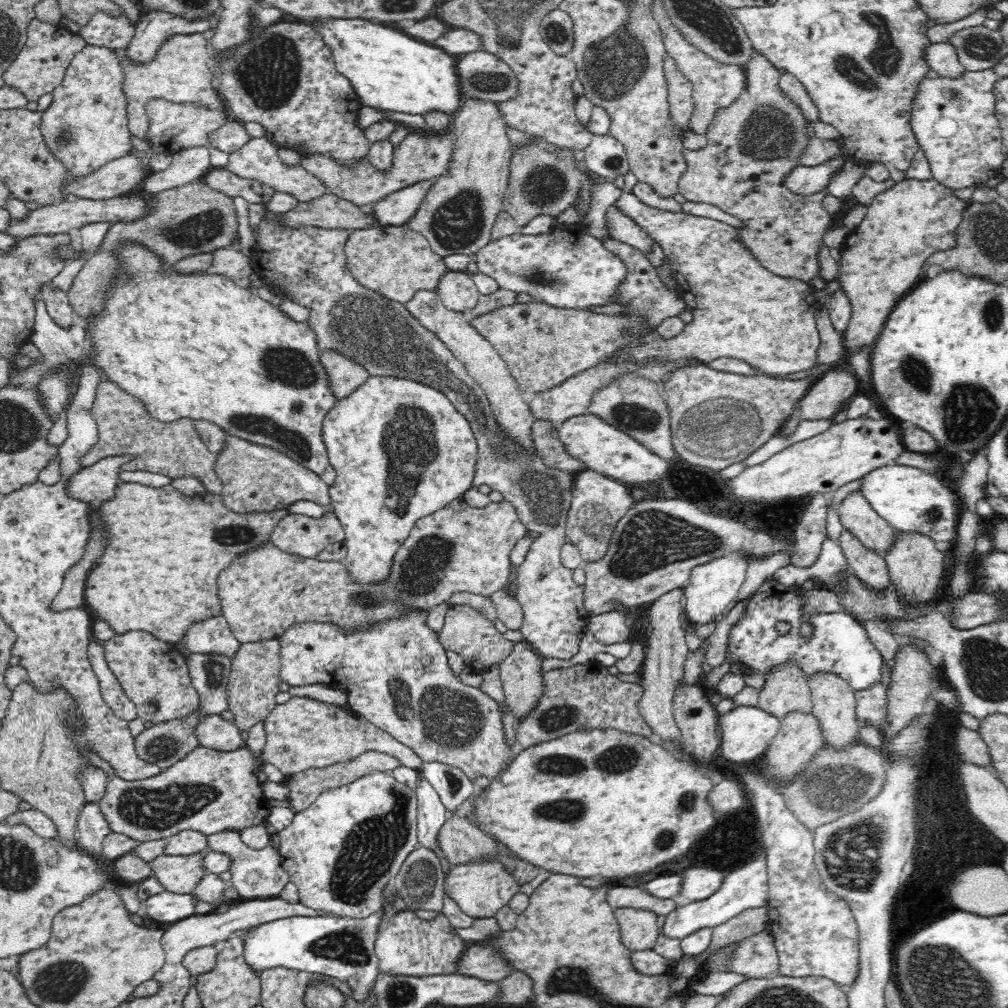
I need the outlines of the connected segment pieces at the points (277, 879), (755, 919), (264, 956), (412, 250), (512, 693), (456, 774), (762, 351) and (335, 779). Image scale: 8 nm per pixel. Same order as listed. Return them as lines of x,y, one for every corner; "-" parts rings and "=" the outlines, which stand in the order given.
228,830
228,832
207,835
207,849
229,856
231,881
241,894
242,900
278,897
280,892
284,890
284,886
290,883
290,875
283,867
282,857
277,856
270,844
266,848
254,850
242,842
239,832
=
752,908
744,910
740,915
712,928
712,939
710,946
704,952
693,956
694,960
703,964
707,958
715,954
718,950
726,948
742,940
748,938
760,930
767,928
768,908
=
381,910
366,919
292,916
266,924
256,924
248,928
242,937
245,963
258,976
281,967
330,977
347,984
353,1001
362,1004
364,1000
368,1000
368,994
381,974
375,944
378,930
385,922
386,911
=
379,225
375,228
354,230
349,233
345,251
348,255
348,269
358,279
358,283
399,303
407,303
421,290
436,291
440,279
449,271
443,258
430,248
430,243
422,235
401,227
=
526,639
514,643
514,648
510,656
499,664
499,677
502,683
504,702
497,702
499,712
509,712
515,722
522,722
530,712
538,709
541,699
546,692
546,683
544,683
544,666
542,665
542,655
534,649
532,643
526,642
=
426,761
419,774
434,785
450,815
476,790
477,784
462,769
444,761
=
624,192
623,195
617,200
616,205
624,211
624,213
631,216
632,219
636,220
640,227
646,231
655,242
662,248
662,252
666,258
666,261
671,266
674,272
674,279
676,280
676,286
678,287
679,296
686,301
686,308
688,308
693,314
693,319
690,322
685,323
682,332
679,332
676,336
672,338
664,338
662,335
656,333
648,334
642,339
632,340
632,342
624,345
623,347
617,348
612,354
605,356
597,364
614,364
614,362
619,362
619,364
648,364
648,362
661,362
661,364
670,364
670,362
676,362
680,358
690,358
695,362
700,362
701,364
706,364
712,362
712,360
718,360
718,358
735,358
736,360
741,360
757,370
760,375
767,376
768,378
776,379
786,379
786,376
790,374
798,374
810,370
815,366
817,352
820,344
820,333
818,332
816,326
816,319
814,316
815,309
818,308
819,303
814,298
816,290
808,281
795,279
794,277
783,277
773,272
768,271
762,266
762,263
754,257
754,253
742,243
742,239
738,239
740,236
740,231
730,224
724,224
718,220
712,218
705,218
700,216
694,216
690,213
684,212
668,212
666,210
660,210
654,206
650,206
642,202
636,195
632,192
=
376,750
362,751
360,755
356,755
353,759
344,759
343,761
338,761
337,763
326,765
325,767
312,767
292,775
287,782
287,784
290,785
288,799
293,802
296,811
299,811
310,806
321,792
329,788
352,782
359,776
365,775
370,771
393,771
400,765
400,759
394,755
388,755

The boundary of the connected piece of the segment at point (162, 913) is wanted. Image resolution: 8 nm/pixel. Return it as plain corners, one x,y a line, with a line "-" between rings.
164,891
149,897
146,906
148,918
160,923
176,923
196,914
199,898
193,892
173,893

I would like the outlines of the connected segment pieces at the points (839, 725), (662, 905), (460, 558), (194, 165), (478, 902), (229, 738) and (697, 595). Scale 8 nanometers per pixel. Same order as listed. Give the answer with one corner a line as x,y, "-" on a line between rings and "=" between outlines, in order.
816,674
814,678
808,678
813,700
811,715
818,721
820,732
824,742
829,748
840,752
846,748
852,748
862,744
860,742
860,725
858,725
856,692
837,674
=
617,884
606,888
606,900
612,909
634,908
646,910
656,915
668,915
678,907
674,899
663,899
648,894
642,886
=
463,498
454,500
414,524
410,536
398,548
393,574
384,584
356,584
349,579
343,563
303,558
282,551
271,540
266,541
238,553
222,570
222,576
218,576
222,613
228,619
232,633
241,643
245,643
274,639
291,624
302,621
330,621
340,625
344,631
351,631
399,615
408,607
432,609
441,602
447,602
456,591
490,597
508,583
512,573
509,560
511,550
516,542
527,535
527,528
508,501
498,504
491,502
484,508
474,508
468,506
=
194,147
178,151
172,156
172,164
166,170
150,171
142,181
148,193
157,193
175,186
200,180
212,168
208,148
=
486,860
476,864
452,865
450,874
445,877
445,895
454,899
457,906
473,920
493,918
498,910
509,905
509,900
520,891
520,885
509,872
505,871
503,864
497,860
=
216,713
202,715
193,726
193,733
200,746
220,752
232,752
247,746
237,725
=
732,552
724,556
717,556
706,564
698,564
691,570
689,581
683,588
686,598
685,612
689,624
706,624
723,616
729,611
728,604
736,598
740,586
744,584
750,555
742,552

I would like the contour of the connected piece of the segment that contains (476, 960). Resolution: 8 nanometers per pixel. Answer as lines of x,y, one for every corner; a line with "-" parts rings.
475,944
458,959
456,974
486,982
498,982
504,976
510,976
510,966
504,962
492,947

